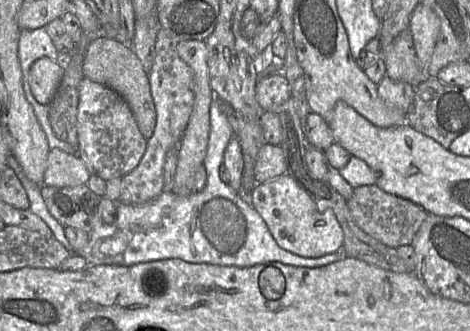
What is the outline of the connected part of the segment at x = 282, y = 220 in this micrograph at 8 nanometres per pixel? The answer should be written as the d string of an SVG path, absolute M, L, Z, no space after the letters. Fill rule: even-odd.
M283 174L257 184L249 195L249 201L281 248L312 258L342 249L344 232L333 210L319 206L290 175Z

